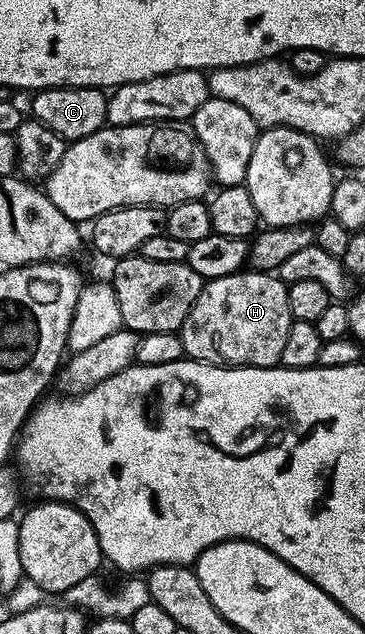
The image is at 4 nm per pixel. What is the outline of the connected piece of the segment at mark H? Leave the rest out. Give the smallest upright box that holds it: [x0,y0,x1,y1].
[180,269,291,367]

